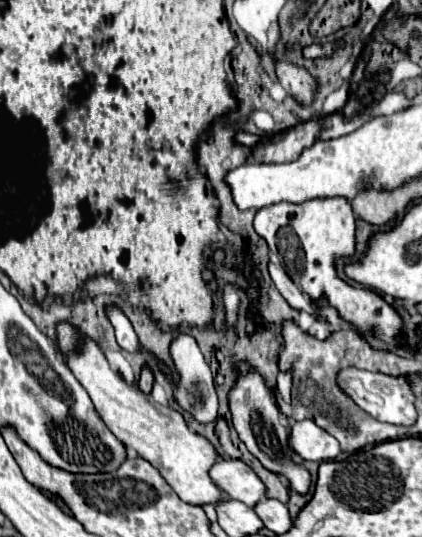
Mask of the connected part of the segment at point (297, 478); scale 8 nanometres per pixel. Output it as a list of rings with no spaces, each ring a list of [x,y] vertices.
[[[236,363],[236,367],[244,371],[244,375],[236,381],[236,385],[230,391],[230,413],[232,413],[232,423],[234,423],[236,433],[240,435],[242,443],[248,447],[248,451],[262,463],[264,469],[286,479],[290,489],[296,491],[298,495],[306,495],[312,479],[310,479],[310,473],[306,471],[306,467],[292,461],[292,449],[288,445],[290,431],[288,431],[288,427],[284,427],[280,423],[280,411],[278,411],[274,395],[270,393],[270,389],[266,389],[262,377],[258,373],[254,373],[250,365]]]

